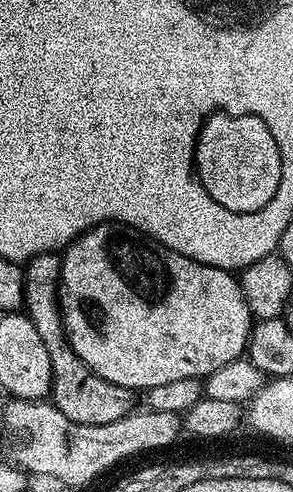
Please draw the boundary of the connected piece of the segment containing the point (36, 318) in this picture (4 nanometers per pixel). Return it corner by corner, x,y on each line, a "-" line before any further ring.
55,253
39,254
29,258
24,266
24,300
26,313
34,328
38,328
38,336
42,336
42,344
46,344
46,352
50,352
52,365
52,392
50,401
67,418
77,418
90,424
110,424
122,416
133,413
137,405
137,395
131,390
104,382
91,373
82,359
72,350
68,343
68,335
64,333
64,320
60,313
58,301
58,279
60,268

